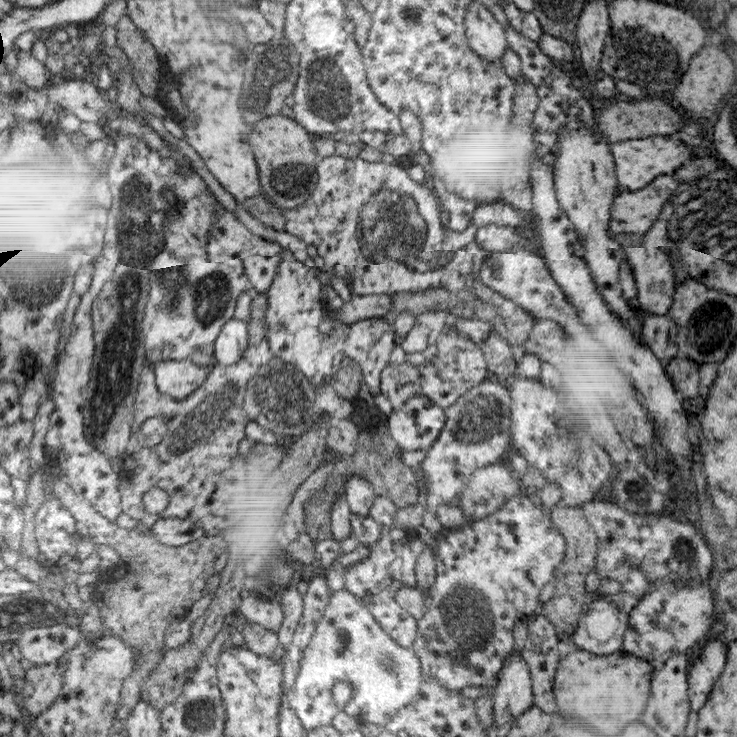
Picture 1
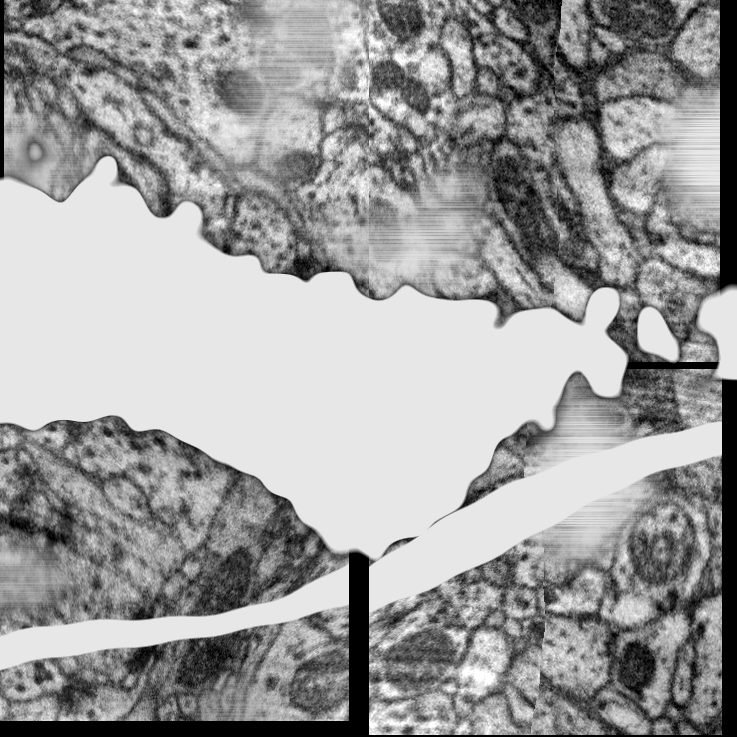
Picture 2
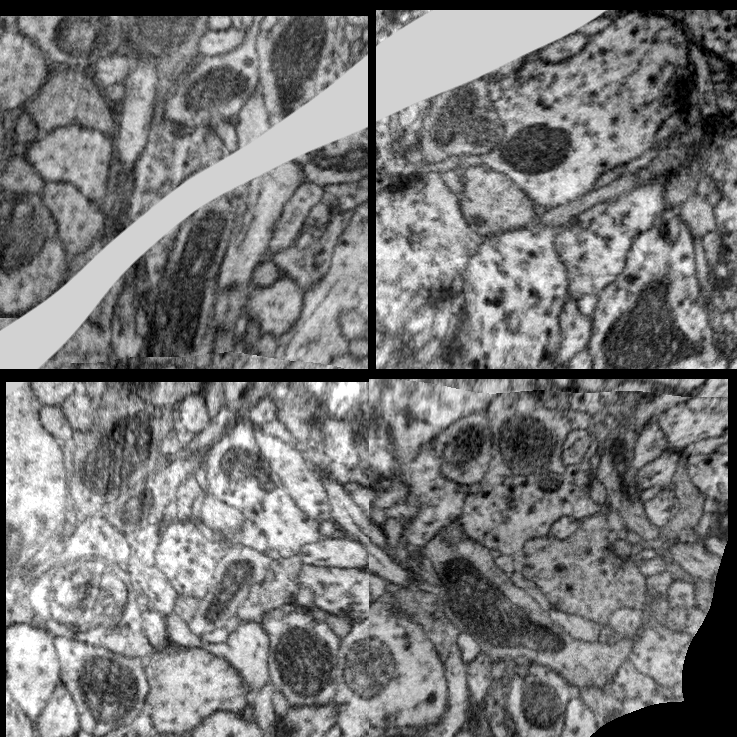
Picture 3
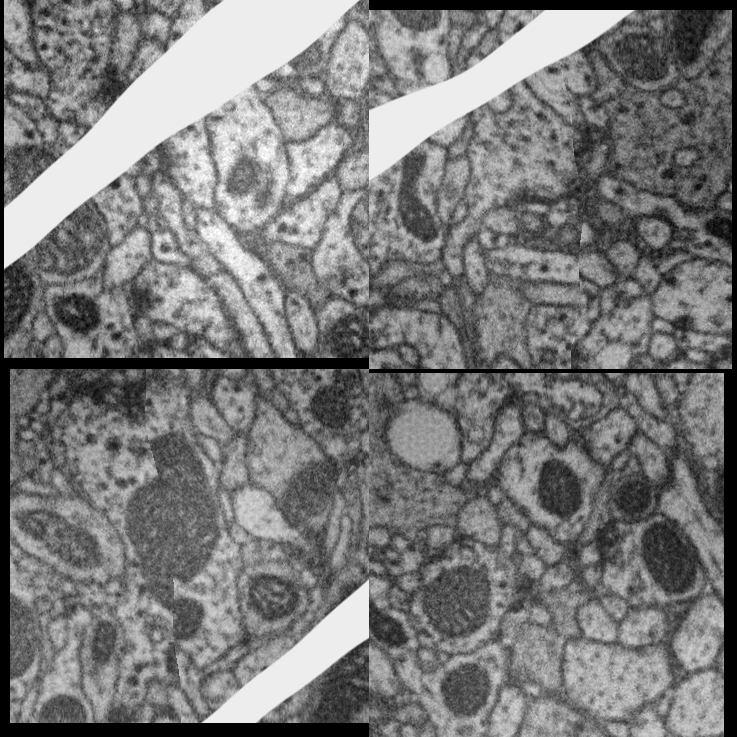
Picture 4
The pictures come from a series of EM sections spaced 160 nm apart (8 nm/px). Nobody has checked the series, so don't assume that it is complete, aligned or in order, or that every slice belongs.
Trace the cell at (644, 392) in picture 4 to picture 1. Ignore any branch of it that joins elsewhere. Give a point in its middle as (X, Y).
(560, 243)

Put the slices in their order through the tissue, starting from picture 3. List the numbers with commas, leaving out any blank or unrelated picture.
3, 2, 1, 4

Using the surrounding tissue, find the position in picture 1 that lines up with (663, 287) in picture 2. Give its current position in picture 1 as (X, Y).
(696, 308)

